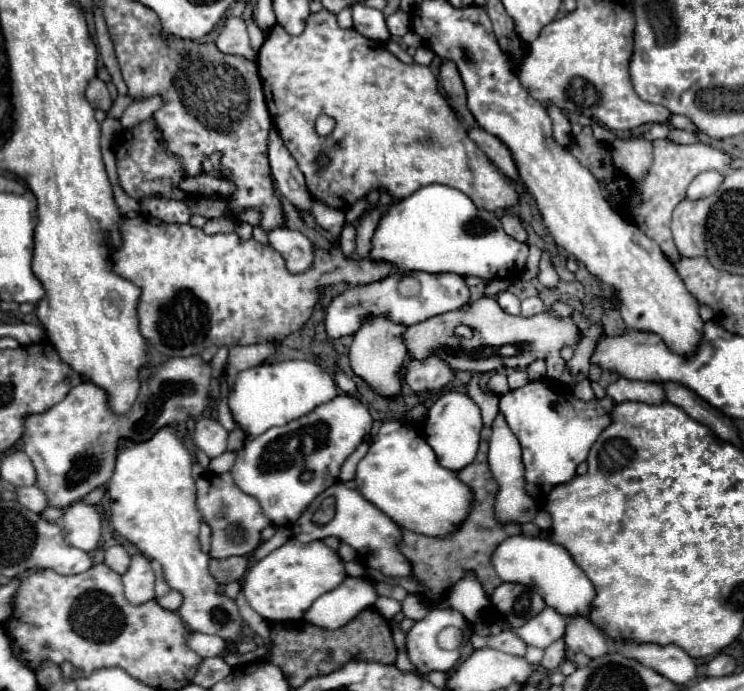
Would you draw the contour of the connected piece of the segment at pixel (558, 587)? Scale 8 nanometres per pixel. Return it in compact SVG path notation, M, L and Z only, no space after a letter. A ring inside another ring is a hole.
M519 533L519 535L509 537L507 541L501 541L495 547L495 551L491 555L491 563L495 567L495 573L501 577L501 581L515 581L521 585L531 585L547 601L547 605L557 609L561 615L587 617L589 603L595 597L593 583L575 565L571 555L561 545L551 543L549 539L527 537L527 535Z

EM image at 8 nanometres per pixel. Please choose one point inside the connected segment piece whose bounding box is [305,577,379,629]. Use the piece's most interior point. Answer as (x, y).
(332, 610)

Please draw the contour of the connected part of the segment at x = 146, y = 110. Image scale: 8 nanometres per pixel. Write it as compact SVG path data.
M153 95L153 97L147 97L147 99L143 99L143 101L133 101L127 109L125 109L125 113L121 115L121 125L123 127L135 127L135 125L139 125L141 121L147 121L147 119L151 119L153 117L153 113L157 111L157 109L161 109L163 107L163 97L161 95Z

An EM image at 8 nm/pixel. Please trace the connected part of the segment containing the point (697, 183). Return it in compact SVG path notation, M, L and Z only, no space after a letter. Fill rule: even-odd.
M707 171L707 173L699 173L699 177L695 177L687 189L687 199L701 199L701 197L709 197L711 193L715 193L715 189L719 189L719 185L723 183L723 173L715 173L715 171Z

